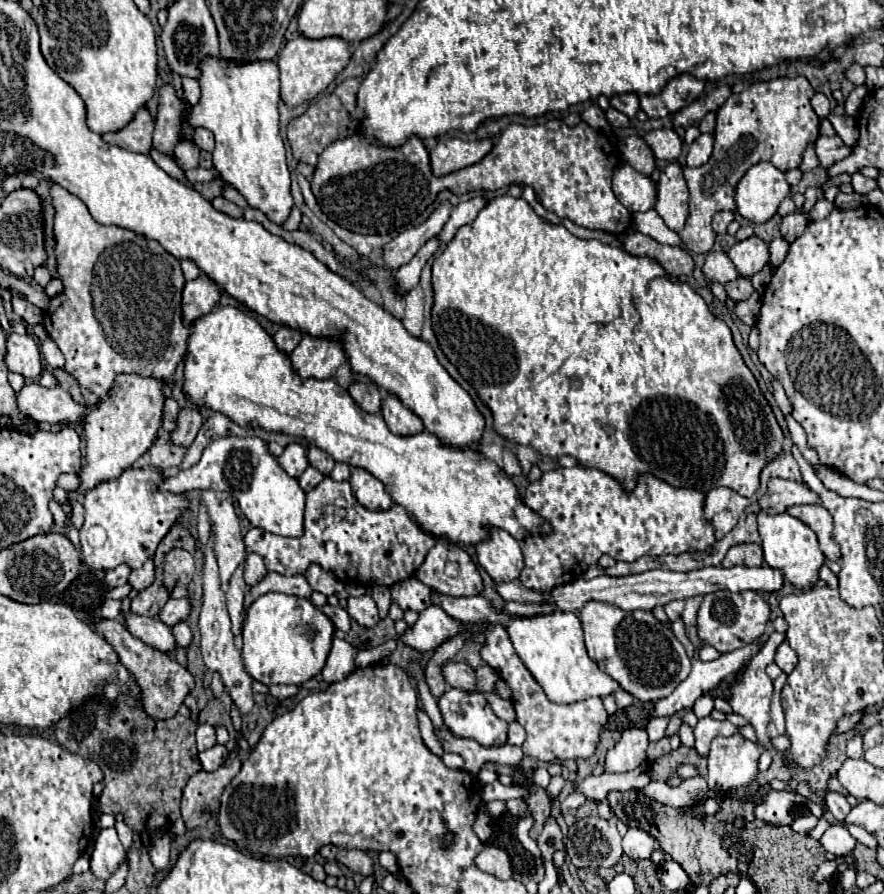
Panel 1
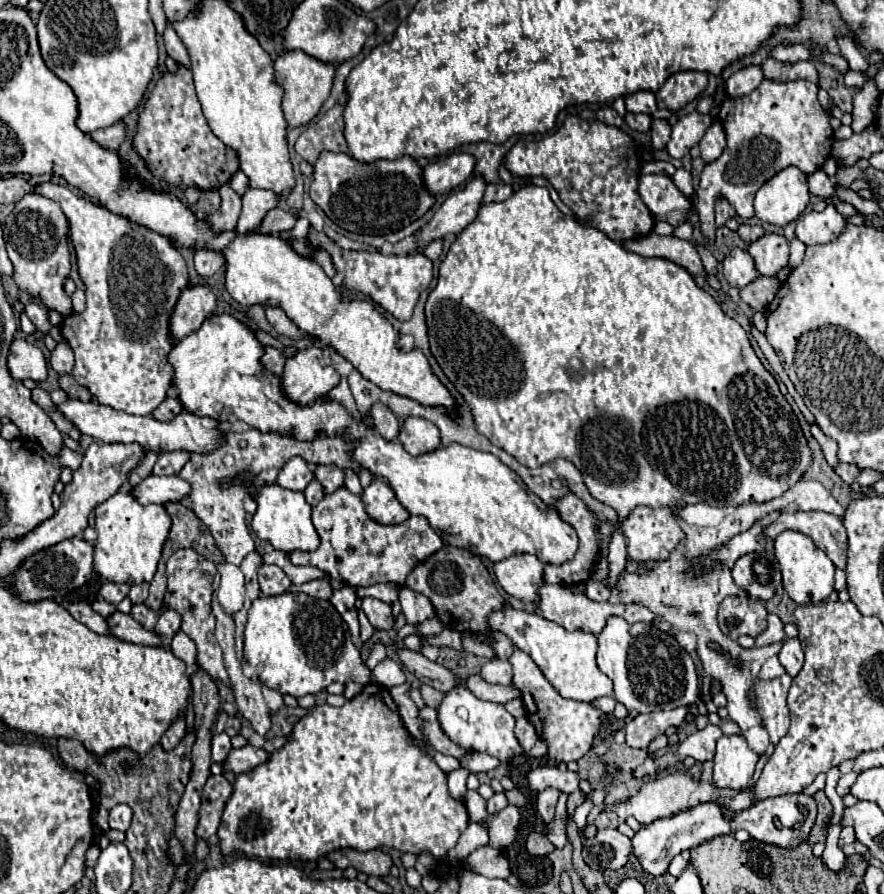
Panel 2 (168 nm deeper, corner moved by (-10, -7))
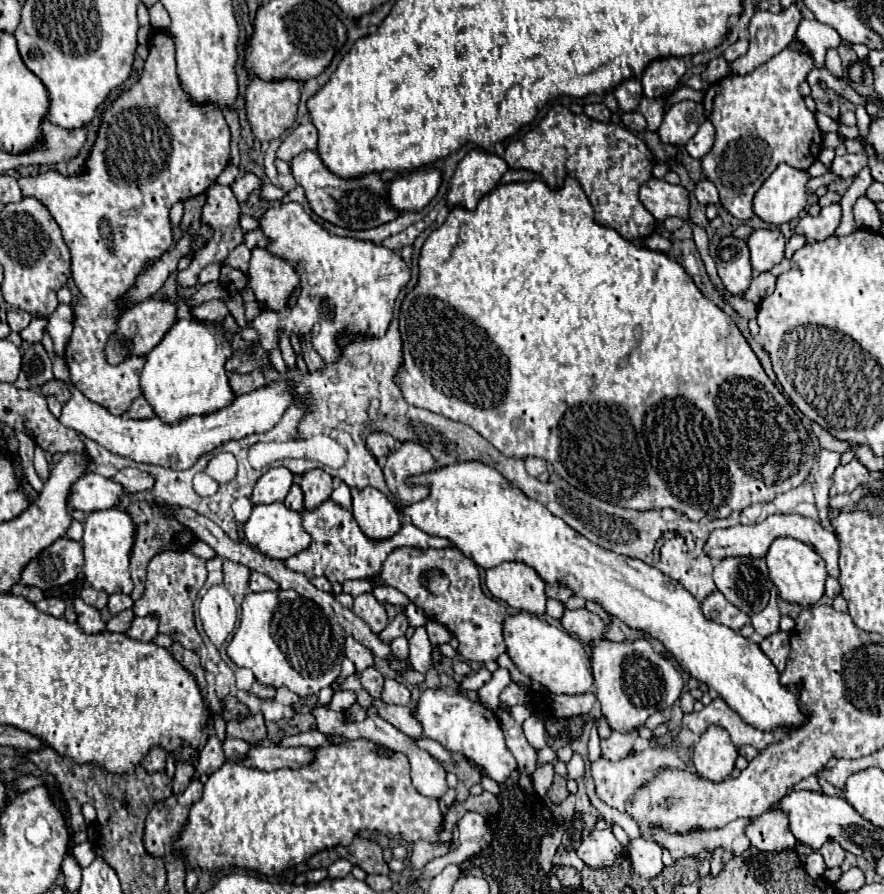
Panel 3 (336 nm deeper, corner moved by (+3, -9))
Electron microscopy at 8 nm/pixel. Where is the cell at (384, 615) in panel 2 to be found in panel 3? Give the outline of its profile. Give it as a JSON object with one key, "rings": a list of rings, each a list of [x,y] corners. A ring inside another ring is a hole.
{"rings":[[[371,592],[359,594],[359,596],[355,598],[353,614],[359,616],[375,634],[381,632],[381,630],[387,626],[387,612],[385,612],[385,606],[383,606]]]}

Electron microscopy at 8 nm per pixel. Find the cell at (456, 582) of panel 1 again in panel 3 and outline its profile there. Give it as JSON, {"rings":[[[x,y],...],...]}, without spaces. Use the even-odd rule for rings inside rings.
{"rings":[[[403,546],[403,548],[395,548],[387,560],[383,562],[381,566],[381,572],[373,578],[365,578],[365,580],[347,580],[343,584],[343,592],[351,594],[351,596],[359,596],[363,592],[369,592],[373,590],[375,586],[393,586],[397,588],[399,592],[403,592],[405,596],[411,598],[411,602],[425,610],[427,618],[429,620],[435,620],[439,624],[443,624],[457,640],[459,640],[459,656],[463,656],[465,660],[469,662],[491,662],[491,660],[497,660],[499,654],[505,652],[505,640],[503,640],[503,620],[507,618],[507,612],[505,608],[495,602],[493,598],[487,598],[481,590],[481,582],[479,582],[479,570],[477,570],[477,564],[467,558],[461,550],[457,548],[441,548],[441,550],[435,550],[435,548],[409,548],[409,546]]]}

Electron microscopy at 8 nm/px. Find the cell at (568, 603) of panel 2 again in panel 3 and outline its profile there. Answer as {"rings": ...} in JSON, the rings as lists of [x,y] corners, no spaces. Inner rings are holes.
{"rings":[[[585,608],[567,610],[561,618],[561,624],[569,634],[577,636],[581,642],[591,642],[591,640],[601,638],[605,634],[605,628],[607,628],[599,616],[587,612]]]}

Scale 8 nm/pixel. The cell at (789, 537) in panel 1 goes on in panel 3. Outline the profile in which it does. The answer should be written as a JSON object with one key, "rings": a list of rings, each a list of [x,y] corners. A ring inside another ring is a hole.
{"rings":[[[777,538],[771,544],[765,560],[767,560],[769,576],[771,576],[773,584],[777,586],[779,596],[783,600],[799,604],[799,606],[813,606],[825,594],[825,578],[827,578],[825,562],[807,544],[803,544],[803,542],[795,540],[795,538]]]}

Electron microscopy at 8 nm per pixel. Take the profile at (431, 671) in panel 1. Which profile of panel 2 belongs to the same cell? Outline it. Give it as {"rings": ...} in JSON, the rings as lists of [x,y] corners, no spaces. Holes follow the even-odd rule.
{"rings":[[[422,686],[420,692],[422,692],[422,698],[424,698],[426,706],[430,706],[430,708],[438,708],[442,704],[442,700],[444,700],[444,694],[434,690],[432,686]]]}

